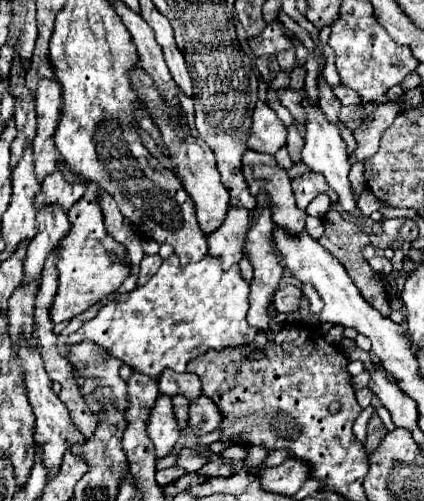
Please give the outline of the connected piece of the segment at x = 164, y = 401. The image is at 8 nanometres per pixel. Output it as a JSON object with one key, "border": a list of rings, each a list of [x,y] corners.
{"border":[[[163,393],[157,397],[155,405],[149,409],[149,421],[147,421],[147,435],[151,437],[157,457],[165,457],[171,453],[173,445],[179,437],[179,425],[173,413],[171,399]]]}

